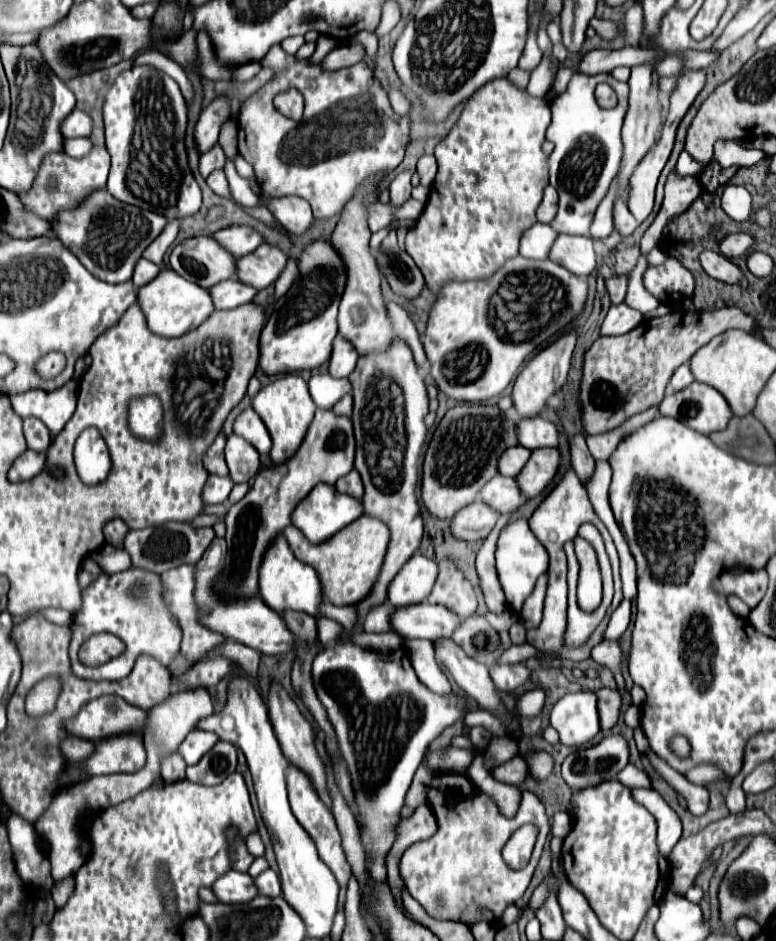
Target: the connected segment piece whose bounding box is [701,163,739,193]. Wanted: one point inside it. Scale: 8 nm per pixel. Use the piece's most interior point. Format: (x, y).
(714, 175)

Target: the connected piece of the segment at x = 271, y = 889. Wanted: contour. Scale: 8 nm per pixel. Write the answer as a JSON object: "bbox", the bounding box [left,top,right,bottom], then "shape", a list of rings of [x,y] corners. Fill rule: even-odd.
{"bbox":[255,869,281,897],"shape":[[[267,869],[259,877],[255,877],[255,887],[257,887],[259,895],[265,895],[265,897],[281,895],[281,883],[273,869]]]}

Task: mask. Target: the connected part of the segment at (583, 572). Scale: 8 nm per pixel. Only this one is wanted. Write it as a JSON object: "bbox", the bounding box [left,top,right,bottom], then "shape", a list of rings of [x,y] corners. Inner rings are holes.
{"bbox":[574,537,601,611],"shape":[[[580,537],[574,540],[575,553],[580,563],[577,599],[583,611],[593,611],[601,603],[601,573],[597,556],[587,541]]]}

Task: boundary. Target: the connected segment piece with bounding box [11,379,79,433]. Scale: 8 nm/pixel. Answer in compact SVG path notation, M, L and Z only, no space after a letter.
M71 379L69 383L51 393L33 389L27 393L13 395L11 405L17 415L37 417L51 429L51 433L59 433L75 413L77 387L79 387L77 381Z

